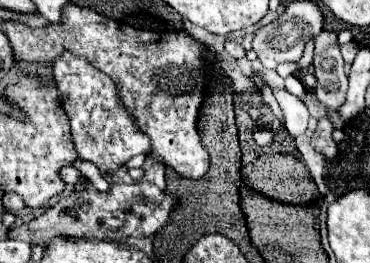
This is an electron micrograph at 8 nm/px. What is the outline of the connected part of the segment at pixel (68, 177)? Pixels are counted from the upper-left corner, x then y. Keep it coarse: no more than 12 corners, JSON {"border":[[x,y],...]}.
{"border":[[72,165],[60,169],[60,179],[74,185],[84,179]]}

